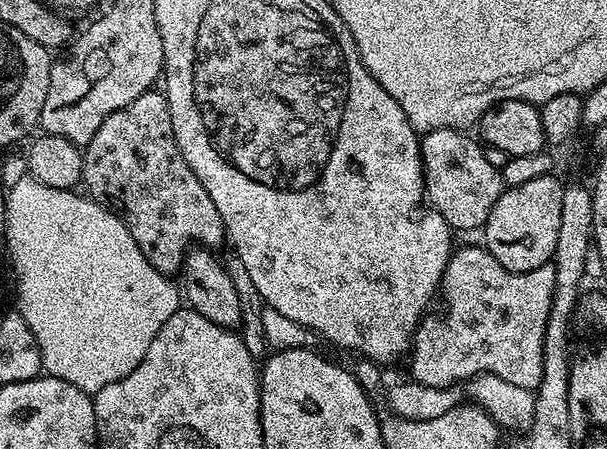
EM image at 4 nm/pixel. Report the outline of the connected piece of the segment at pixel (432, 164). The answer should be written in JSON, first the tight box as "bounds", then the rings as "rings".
{"bounds":[421,129,505,231],"rings":[[[438,129],[421,137],[426,200],[455,231],[482,230],[505,188],[501,170],[485,159],[484,146],[474,136],[467,136],[471,135],[458,129]]]}

